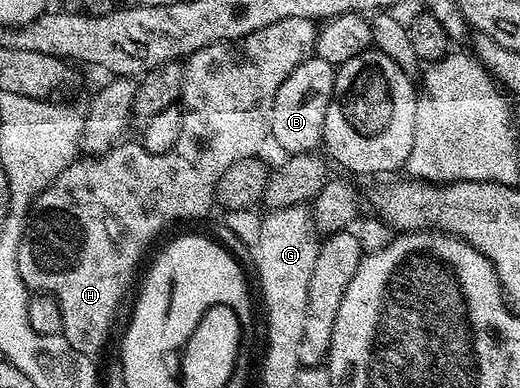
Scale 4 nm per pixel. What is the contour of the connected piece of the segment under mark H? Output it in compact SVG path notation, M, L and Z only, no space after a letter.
M281 18L281 22L273 22L271 26L265 26L261 30L253 30L244 40L232 40L213 46L205 46L201 50L194 52L192 56L186 57L183 64L183 95L181 97L181 107L183 110L183 125L181 126L181 138L177 138L177 146L160 156L149 156L138 154L139 156L115 156L116 154L104 154L101 156L87 156L86 158L75 159L69 167L61 170L57 178L35 199L35 205L27 217L27 225L23 231L23 236L19 239L19 249L17 250L17 270L25 282L28 290L36 293L48 292L61 306L61 322L63 331L61 335L67 339L69 346L81 354L94 357L95 352L99 352L107 344L107 339L111 336L111 327L115 324L115 315L119 312L119 303L123 300L123 295L127 292L127 287L131 284L131 279L135 276L135 267L139 264L139 259L147 252L147 247L159 236L159 231L166 224L171 224L174 220L195 220L198 216L206 214L213 208L215 201L215 187L235 162L241 159L258 157L263 148L263 143L268 143L271 135L271 119L273 118L273 98L277 98L277 90L281 90L281 82L301 66L301 62L310 60L315 51L315 33L317 31L316 21L309 18Z

